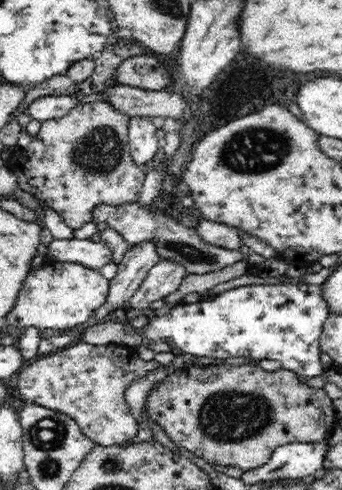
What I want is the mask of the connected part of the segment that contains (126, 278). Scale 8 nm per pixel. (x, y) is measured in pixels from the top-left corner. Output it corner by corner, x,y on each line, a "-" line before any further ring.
152,242
129,247
118,264
115,278
110,280
106,301
93,312
92,317
102,319
117,308
125,307
146,275
159,261
159,253

